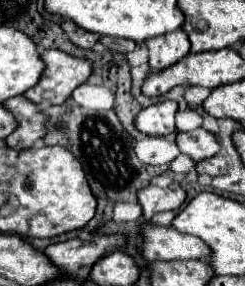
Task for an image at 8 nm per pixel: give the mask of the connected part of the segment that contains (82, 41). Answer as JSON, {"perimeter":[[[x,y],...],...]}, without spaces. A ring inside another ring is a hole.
{"perimeter":[[[65,20],[61,26],[63,26],[63,32],[67,34],[67,38],[69,38],[75,46],[79,46],[79,48],[91,50],[91,48],[97,44],[97,40],[99,40],[99,36],[97,36],[97,34],[87,32],[87,30],[83,30],[83,28],[75,26],[73,22],[67,22],[67,20]]]}

